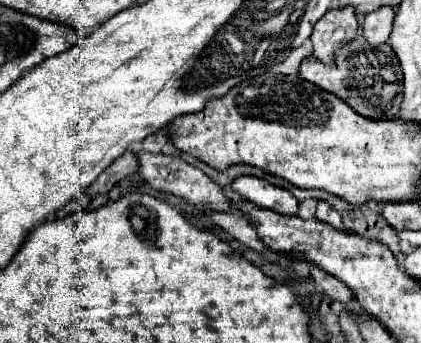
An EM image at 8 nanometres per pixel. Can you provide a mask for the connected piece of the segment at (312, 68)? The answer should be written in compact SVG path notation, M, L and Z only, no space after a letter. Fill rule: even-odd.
M356 36L350 44L344 44L342 50L338 50L332 66L324 66L320 60L314 60L314 56L308 56L300 62L298 72L300 78L344 100L360 116L370 120L390 120L398 116L402 102L402 68L388 44L372 46L364 36Z

